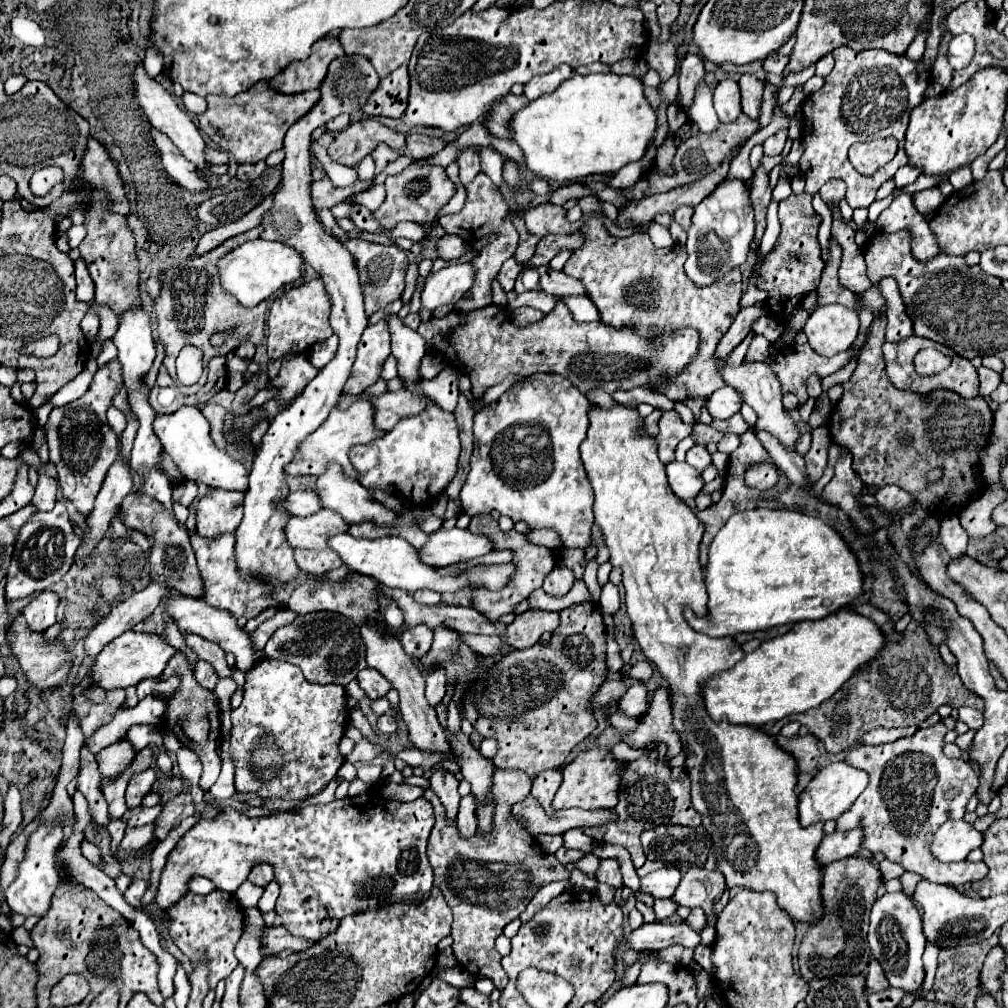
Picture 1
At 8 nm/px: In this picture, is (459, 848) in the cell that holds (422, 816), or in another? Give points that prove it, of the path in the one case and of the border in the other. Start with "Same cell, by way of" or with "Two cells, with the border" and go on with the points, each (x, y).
Two cells, with the border (423, 796), (432, 804), (435, 813), (435, 825), (430, 833), (429, 845), (427, 846), (427, 856), (433, 869), (434, 887)

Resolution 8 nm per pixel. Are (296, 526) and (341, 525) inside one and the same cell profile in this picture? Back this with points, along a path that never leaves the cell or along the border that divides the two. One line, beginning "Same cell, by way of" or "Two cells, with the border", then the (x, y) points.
Same cell, by way of (318, 520)

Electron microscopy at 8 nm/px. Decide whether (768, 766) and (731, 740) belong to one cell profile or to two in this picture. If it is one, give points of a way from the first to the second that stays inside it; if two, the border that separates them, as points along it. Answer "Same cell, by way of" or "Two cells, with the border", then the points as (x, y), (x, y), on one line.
Same cell, by way of (752, 746)

